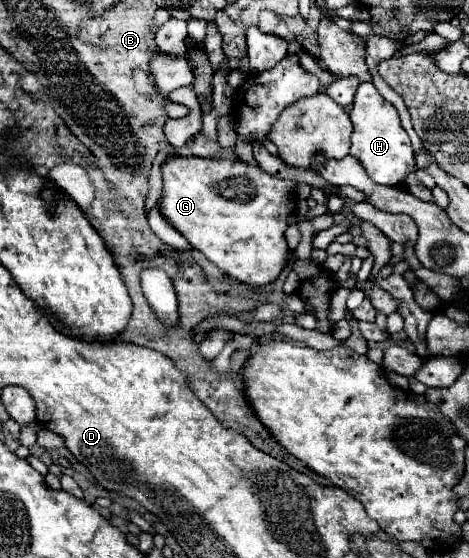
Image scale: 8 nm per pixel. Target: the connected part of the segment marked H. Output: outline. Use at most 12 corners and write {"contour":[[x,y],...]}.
{"contour":[[337,78],[325,94],[351,104],[351,148],[377,184],[416,165],[397,110],[373,82]]}

